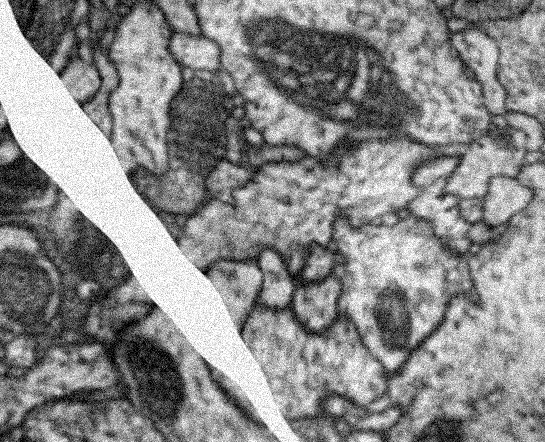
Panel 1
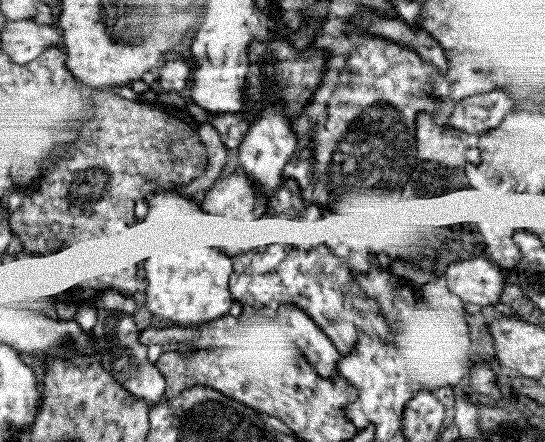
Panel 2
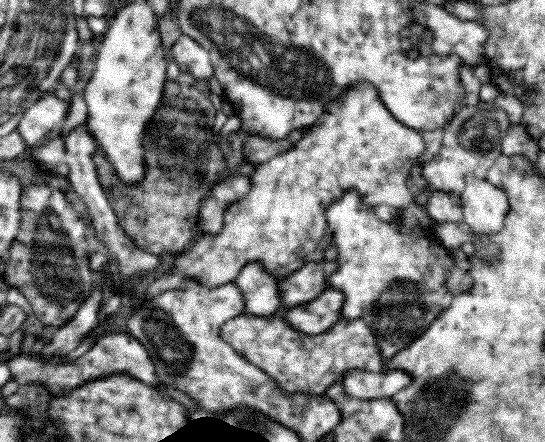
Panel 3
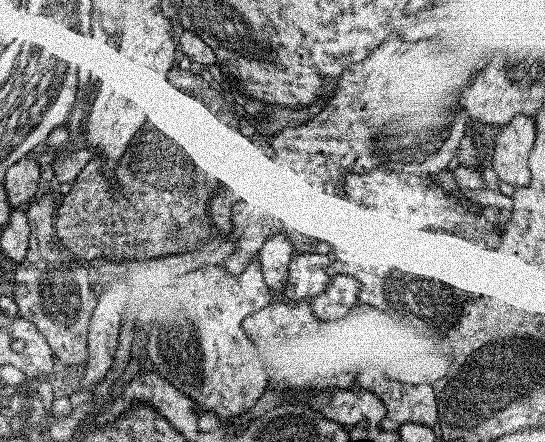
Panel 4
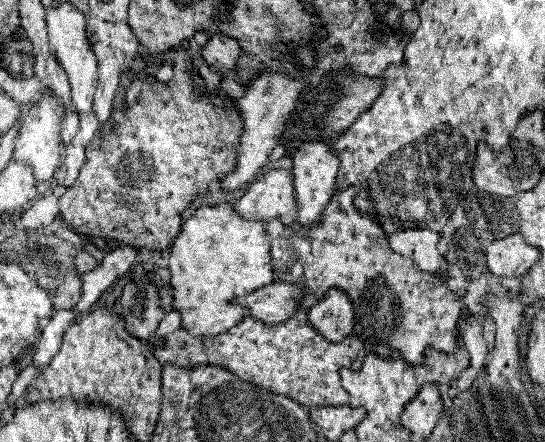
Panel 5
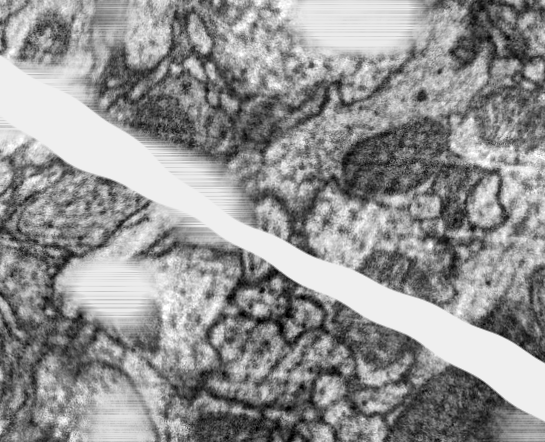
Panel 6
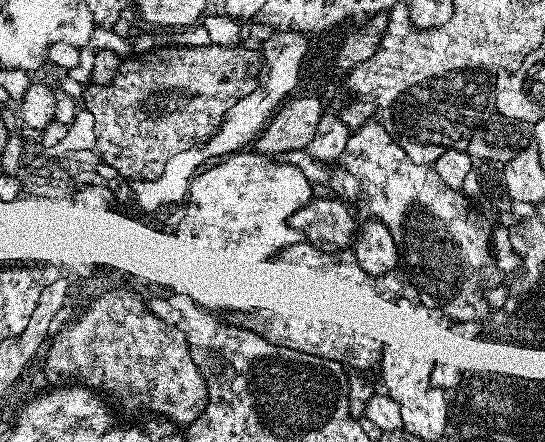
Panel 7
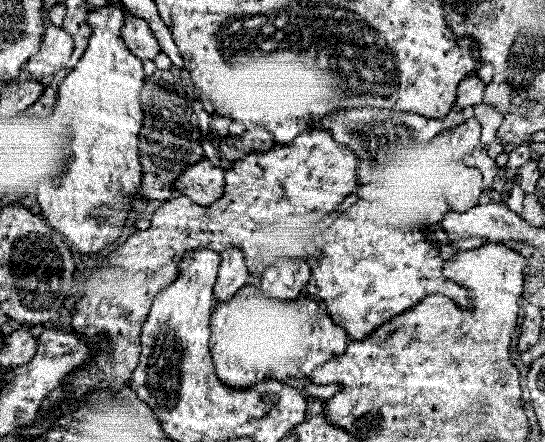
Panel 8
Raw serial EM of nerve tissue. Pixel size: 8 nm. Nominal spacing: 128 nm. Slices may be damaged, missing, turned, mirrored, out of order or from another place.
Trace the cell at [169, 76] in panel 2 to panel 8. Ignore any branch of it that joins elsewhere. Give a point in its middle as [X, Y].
[138, 39]

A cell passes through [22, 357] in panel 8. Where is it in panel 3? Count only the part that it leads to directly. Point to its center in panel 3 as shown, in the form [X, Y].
[67, 339]

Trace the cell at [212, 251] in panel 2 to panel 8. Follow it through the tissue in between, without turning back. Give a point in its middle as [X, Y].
[174, 375]

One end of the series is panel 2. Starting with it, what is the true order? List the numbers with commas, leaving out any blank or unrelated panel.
2, 5, 7, 6, 4, 3, 1, 8

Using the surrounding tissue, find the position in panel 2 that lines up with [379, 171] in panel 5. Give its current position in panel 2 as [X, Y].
[320, 173]

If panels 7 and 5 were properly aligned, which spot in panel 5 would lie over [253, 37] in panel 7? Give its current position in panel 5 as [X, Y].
[219, 100]

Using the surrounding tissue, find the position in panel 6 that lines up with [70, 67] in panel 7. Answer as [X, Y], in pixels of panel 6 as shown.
[31, 156]

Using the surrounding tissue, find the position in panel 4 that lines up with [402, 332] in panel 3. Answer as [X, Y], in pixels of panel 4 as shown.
[426, 321]

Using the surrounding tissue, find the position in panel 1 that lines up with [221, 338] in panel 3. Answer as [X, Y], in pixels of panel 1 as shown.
[244, 330]

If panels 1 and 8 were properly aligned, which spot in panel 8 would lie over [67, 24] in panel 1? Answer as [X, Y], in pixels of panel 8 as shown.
[39, 4]

